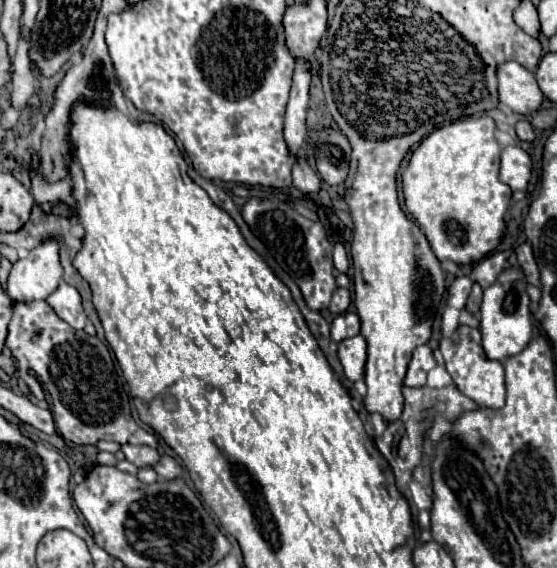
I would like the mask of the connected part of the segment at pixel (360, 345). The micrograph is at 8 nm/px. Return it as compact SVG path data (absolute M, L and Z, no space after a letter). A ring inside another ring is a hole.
M353 336L339 342L337 356L345 370L345 376L351 382L363 378L363 368L365 368L365 358L367 358L367 344L363 336Z

